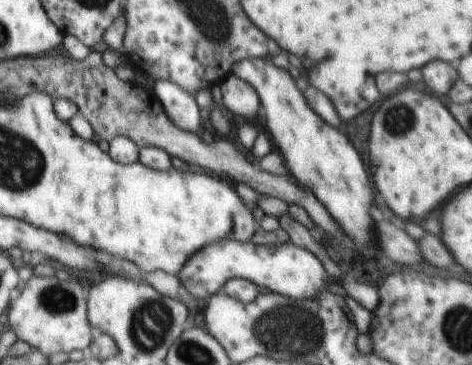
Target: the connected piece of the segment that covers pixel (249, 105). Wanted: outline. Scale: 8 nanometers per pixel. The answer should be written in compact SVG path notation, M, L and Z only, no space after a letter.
M231 74L220 82L222 102L239 118L257 122L259 102L257 91L244 80Z

